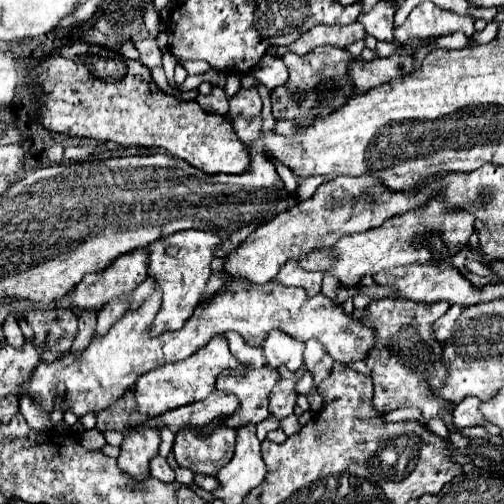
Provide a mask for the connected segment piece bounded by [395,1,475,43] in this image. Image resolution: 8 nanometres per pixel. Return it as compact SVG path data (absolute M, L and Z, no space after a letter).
M425 1L417 5L401 27L395 27L395 41L407 43L409 37L437 37L463 31L467 37L475 33L473 19L467 15L457 15L453 11L439 9L435 3Z

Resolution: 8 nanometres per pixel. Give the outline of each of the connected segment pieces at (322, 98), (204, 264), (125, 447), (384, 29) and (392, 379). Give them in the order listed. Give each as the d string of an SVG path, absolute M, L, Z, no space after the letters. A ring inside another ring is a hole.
M323 45L313 49L311 53L297 57L293 53L285 53L283 61L289 71L289 79L285 85L273 89L271 101L273 101L273 117L275 119L291 119L297 123L309 123L317 117L327 117L345 101L351 97L351 87L349 87L349 53L331 45Z
M195 229L175 233L165 241L155 241L153 245L149 245L149 269L147 269L147 273L151 277L155 277L159 289L163 291L159 313L155 315L155 321L151 325L151 337L165 333L165 331L177 331L185 325L187 317L191 317L191 313L199 305L199 297L209 281L209 275L211 275L209 265L215 257L213 253L219 245L221 245L221 239L215 233L195 231ZM167 245L175 245L175 247L179 247L179 251L175 255L167 255L165 253Z
M141 429L127 433L121 445L119 469L125 471L135 483L149 479L149 461L159 451L159 429Z
M379 1L371 11L363 13L357 21L365 27L369 35L373 35L379 41L393 41L393 17L397 13L397 5L391 5L389 1Z
M375 299L369 303L369 317L363 323L375 327L375 349L369 353L367 365L375 385L373 407L379 413L389 413L399 407L419 407L425 419L431 419L439 415L441 407L453 407L443 399L435 399L449 365L443 363L443 345L433 339L431 325L447 313L447 309L447 301L417 303L409 299Z

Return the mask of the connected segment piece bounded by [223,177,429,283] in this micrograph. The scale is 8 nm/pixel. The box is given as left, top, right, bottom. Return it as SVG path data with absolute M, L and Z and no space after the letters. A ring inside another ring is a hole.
M337 177L329 183L320 185L315 195L303 203L297 203L285 213L279 213L269 223L255 229L225 261L223 271L227 279L245 277L251 283L267 283L275 279L279 269L289 259L301 259L313 249L329 249L343 235L363 233L367 229L375 229L383 225L393 215L403 215L405 211L417 209L429 201L427 193L419 189L413 191L391 191L373 177ZM335 199L337 205L327 209L325 203Z

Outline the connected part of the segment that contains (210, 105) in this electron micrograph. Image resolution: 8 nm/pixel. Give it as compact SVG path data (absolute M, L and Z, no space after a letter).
M213 85L213 91L209 95L198 94L196 98L197 103L213 113L225 113L227 111L227 97L223 93L223 89L219 85Z

